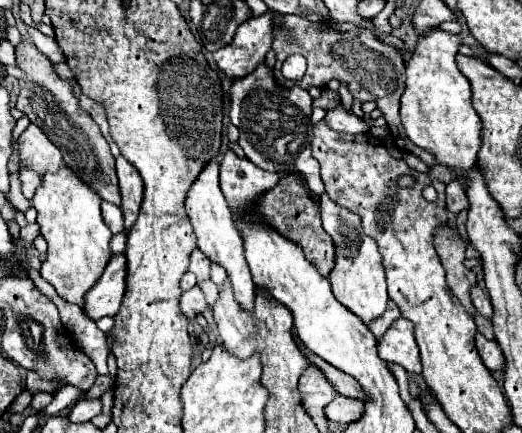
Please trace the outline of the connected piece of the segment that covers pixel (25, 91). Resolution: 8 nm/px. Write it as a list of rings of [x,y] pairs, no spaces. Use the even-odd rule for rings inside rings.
[[[22,41],[16,47],[16,61],[18,67],[26,73],[26,77],[20,79],[20,97],[16,101],[16,109],[26,113],[30,121],[48,135],[48,139],[62,151],[64,163],[68,169],[74,171],[74,175],[78,175],[102,199],[120,205],[114,157],[110,153],[108,141],[104,139],[92,117],[80,109],[70,85],[52,71],[50,59],[28,41]]]

